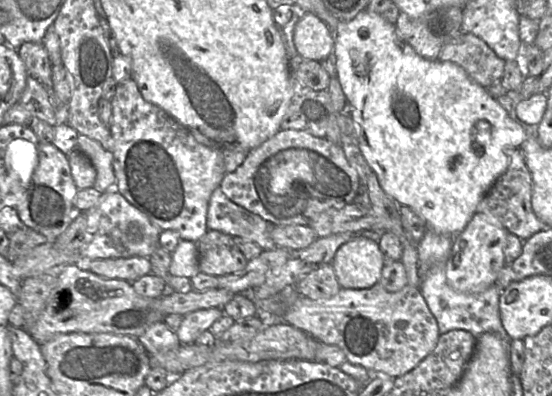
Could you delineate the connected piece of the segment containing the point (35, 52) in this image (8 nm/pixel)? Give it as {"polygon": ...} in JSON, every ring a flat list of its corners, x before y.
{"polygon":[[25,42,17,49,29,75,45,88,53,88,52,63,43,42]]}

